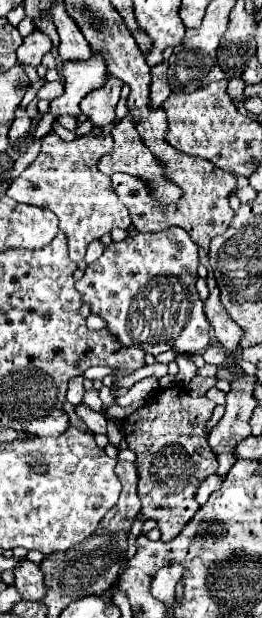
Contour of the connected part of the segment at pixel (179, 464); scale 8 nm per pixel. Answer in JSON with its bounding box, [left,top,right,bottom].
[121,384,217,540]

